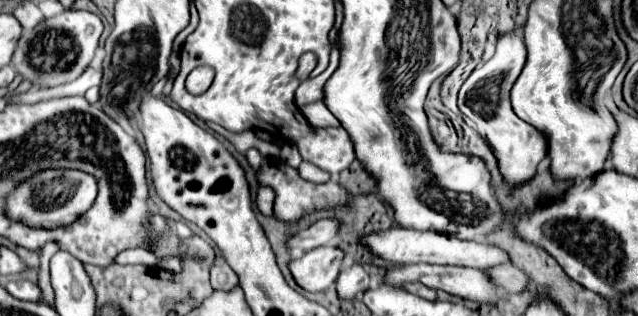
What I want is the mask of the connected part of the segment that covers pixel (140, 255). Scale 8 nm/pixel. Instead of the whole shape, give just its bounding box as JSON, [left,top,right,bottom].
[115,249,161,267]

